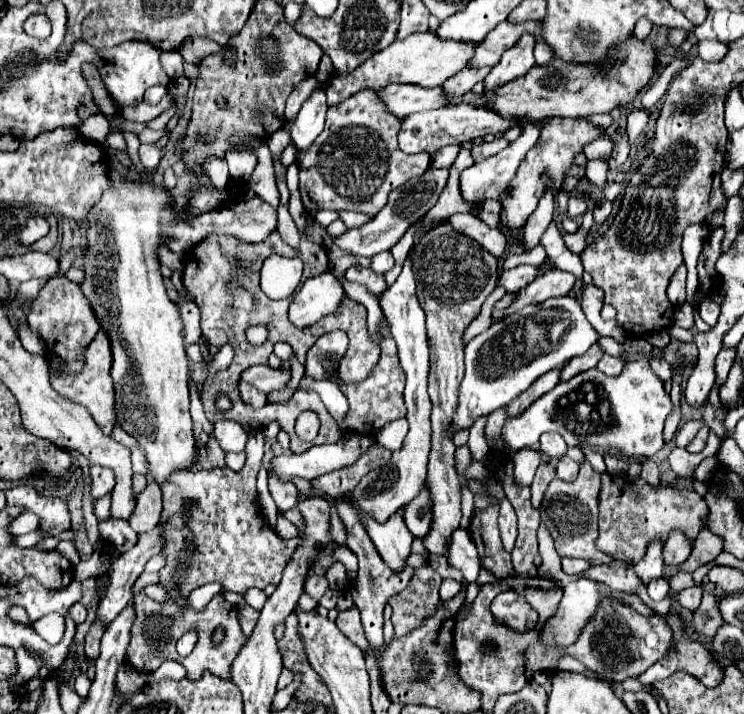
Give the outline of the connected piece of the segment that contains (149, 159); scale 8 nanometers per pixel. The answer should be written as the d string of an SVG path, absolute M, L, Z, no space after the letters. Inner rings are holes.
M141 144L141 148L139 148L139 158L147 172L153 172L159 166L161 156L163 156L163 152L155 144Z

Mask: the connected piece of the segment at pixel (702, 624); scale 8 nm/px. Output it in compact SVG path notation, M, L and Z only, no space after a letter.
M709 590L703 594L701 606L693 614L693 626L699 634L705 634L707 638L715 636L715 628L721 628L725 624L723 616L719 616L719 600L717 590Z

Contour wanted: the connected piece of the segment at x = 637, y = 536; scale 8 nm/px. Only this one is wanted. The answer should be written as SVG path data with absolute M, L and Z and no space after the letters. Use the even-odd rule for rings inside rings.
M601 474L599 492L599 536L596 546L615 560L637 564L653 538L667 540L671 530L681 530L695 538L709 514L707 502L691 488L675 488L669 484L651 486L643 478L637 482L615 482L611 474Z

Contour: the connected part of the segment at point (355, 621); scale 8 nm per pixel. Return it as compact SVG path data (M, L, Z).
M357 608L343 612L343 634L345 636L357 636L357 646L361 650L367 650L367 638L365 638L363 626L359 622L359 610Z

